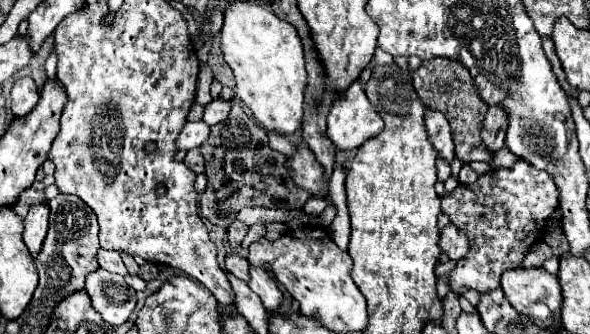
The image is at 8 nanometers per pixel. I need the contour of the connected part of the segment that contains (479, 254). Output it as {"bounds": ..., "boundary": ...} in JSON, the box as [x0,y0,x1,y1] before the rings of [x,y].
{"bounds":[441,161,559,293],"boundary":[[[517,161],[511,169],[487,171],[475,183],[459,185],[445,193],[441,197],[441,213],[469,237],[469,253],[457,261],[457,267],[449,275],[451,291],[461,293],[465,287],[471,287],[485,293],[497,289],[501,273],[515,269],[533,243],[541,241],[545,221],[557,205],[559,191],[553,177],[527,161]]]}

